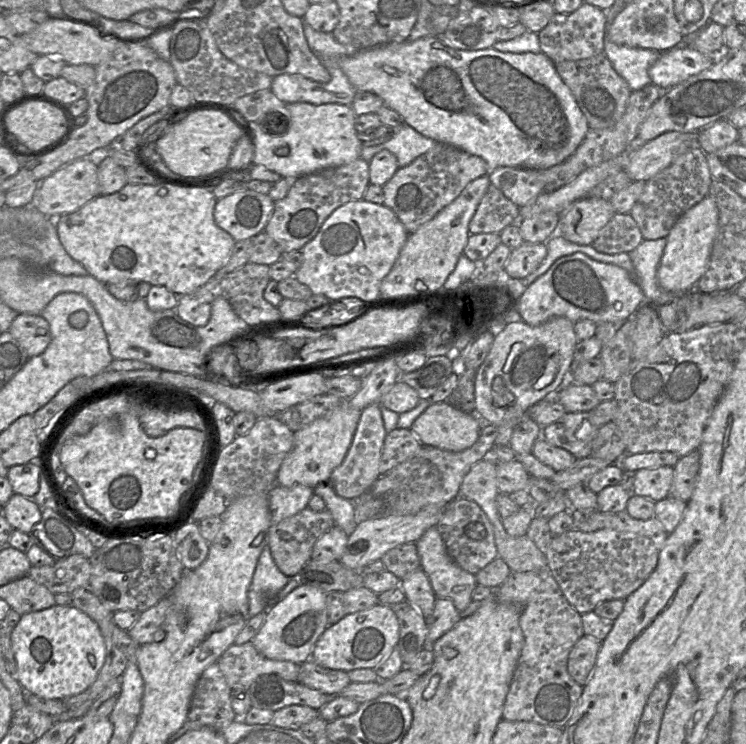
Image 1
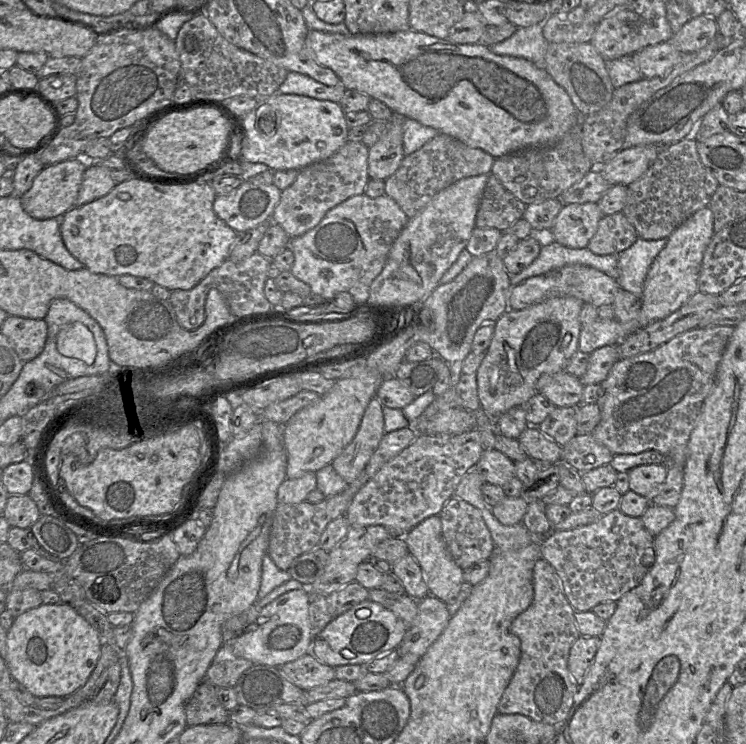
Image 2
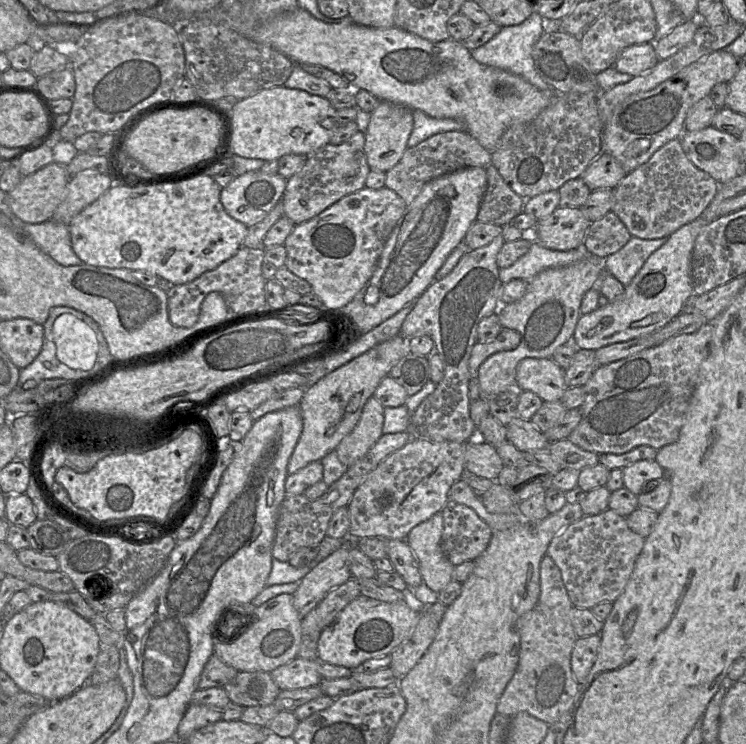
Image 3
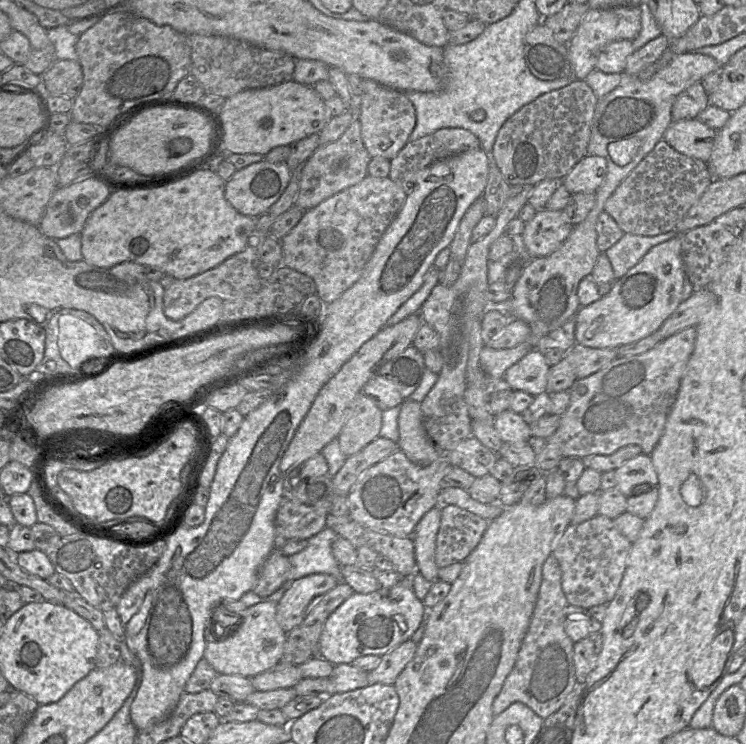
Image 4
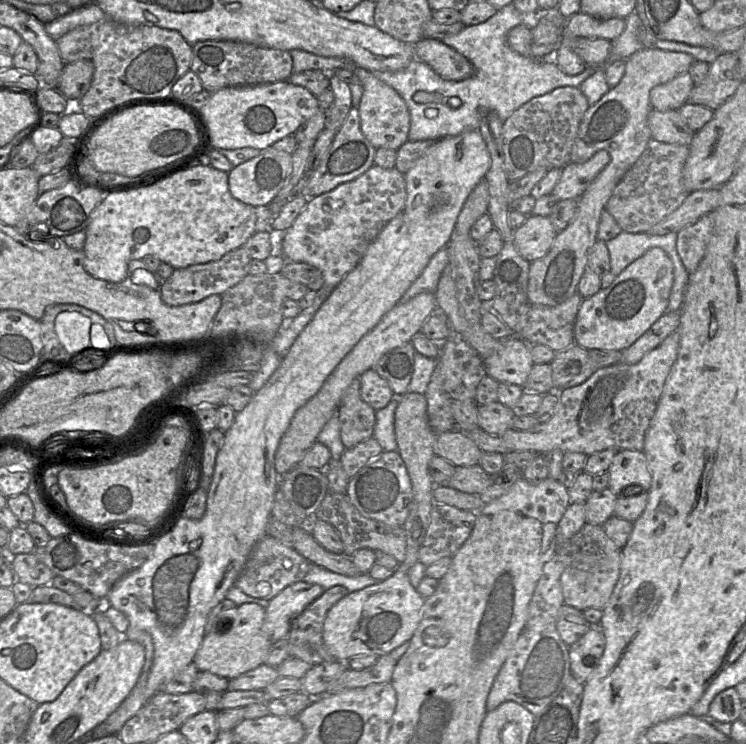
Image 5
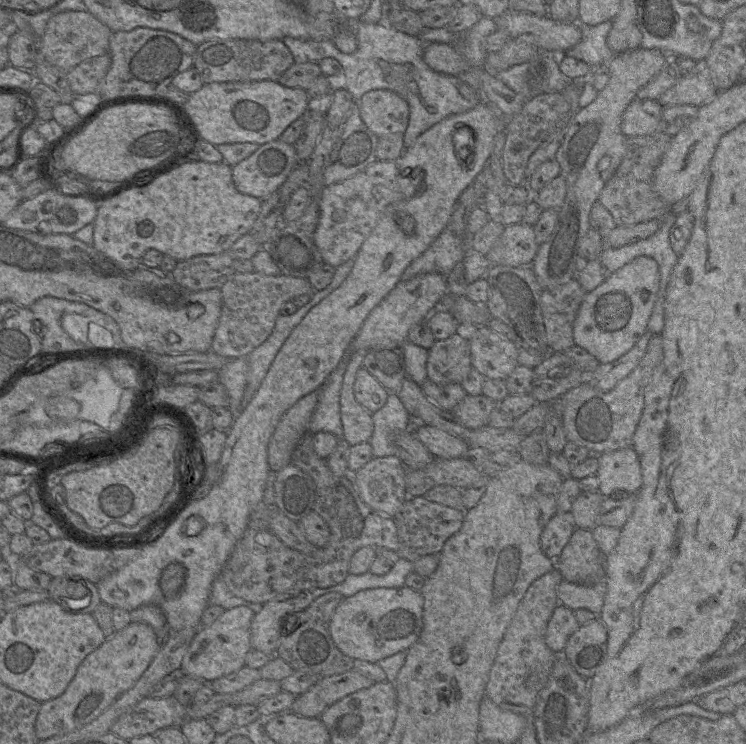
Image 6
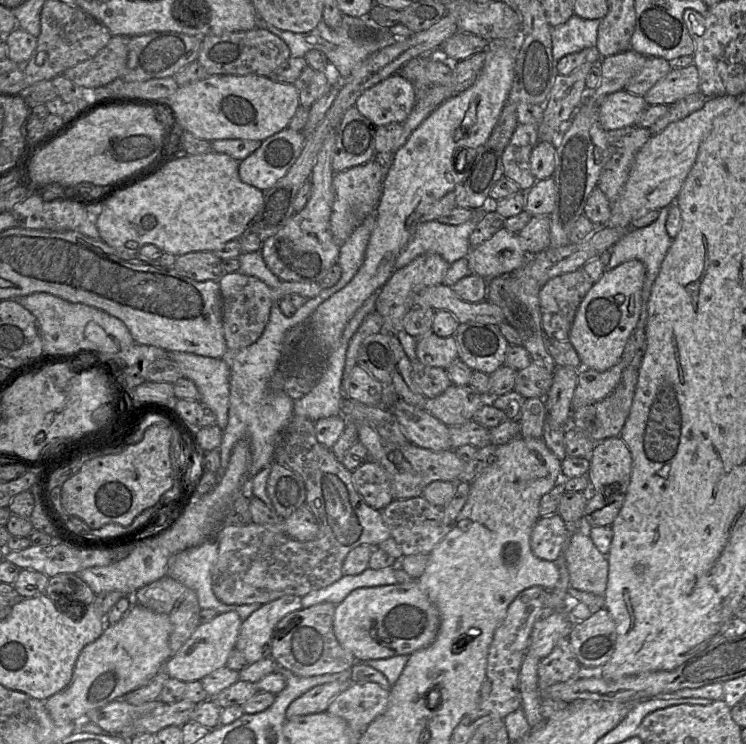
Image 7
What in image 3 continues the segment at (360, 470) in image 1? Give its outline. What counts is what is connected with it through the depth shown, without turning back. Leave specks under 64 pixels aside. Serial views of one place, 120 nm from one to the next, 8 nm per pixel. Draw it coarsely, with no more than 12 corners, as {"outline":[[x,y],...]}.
{"outline":[[370,397],[336,450],[350,467],[383,435],[384,407]]}

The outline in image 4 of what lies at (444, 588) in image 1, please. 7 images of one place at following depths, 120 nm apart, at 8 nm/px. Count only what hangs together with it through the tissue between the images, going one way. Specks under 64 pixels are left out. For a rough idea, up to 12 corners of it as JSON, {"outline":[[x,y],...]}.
{"outline":[[436,506],[417,523],[414,542],[417,571],[438,580],[435,548],[440,519]]}

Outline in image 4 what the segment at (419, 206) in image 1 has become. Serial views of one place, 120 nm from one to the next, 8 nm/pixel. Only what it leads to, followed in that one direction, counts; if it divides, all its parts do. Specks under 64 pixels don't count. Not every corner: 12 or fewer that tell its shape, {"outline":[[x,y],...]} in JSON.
{"outline":[[463,128],[408,141],[388,177],[408,195],[433,163],[481,148]]}

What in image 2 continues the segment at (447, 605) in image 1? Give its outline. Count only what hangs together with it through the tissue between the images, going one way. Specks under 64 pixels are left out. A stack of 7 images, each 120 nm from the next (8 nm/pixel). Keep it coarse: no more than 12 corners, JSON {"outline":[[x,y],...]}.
{"outline":[[433,595],[399,647],[400,656],[422,657],[445,630],[450,614]]}

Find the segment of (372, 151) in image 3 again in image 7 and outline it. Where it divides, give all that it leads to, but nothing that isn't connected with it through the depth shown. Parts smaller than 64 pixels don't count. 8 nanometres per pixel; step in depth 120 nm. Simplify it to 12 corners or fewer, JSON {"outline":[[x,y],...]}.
{"outline":[[395,73],[356,100],[375,126],[403,123],[416,89]]}

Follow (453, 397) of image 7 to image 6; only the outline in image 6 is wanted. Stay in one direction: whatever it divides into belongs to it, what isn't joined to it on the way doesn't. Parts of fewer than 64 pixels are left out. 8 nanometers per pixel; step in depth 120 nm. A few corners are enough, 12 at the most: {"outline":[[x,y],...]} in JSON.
{"outline":[[467,394],[451,413],[464,427],[488,426],[498,403]]}

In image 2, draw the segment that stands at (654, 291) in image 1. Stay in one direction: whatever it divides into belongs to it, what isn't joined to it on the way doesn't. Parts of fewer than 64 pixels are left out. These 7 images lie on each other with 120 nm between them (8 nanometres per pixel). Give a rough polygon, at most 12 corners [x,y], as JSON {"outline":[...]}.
{"outline":[[639,237],[618,253],[616,280],[641,298],[667,241]]}

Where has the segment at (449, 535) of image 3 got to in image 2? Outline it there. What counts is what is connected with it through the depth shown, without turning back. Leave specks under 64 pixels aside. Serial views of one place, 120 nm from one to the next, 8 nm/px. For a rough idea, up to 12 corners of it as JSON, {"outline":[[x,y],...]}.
{"outline":[[453,496],[439,516],[462,570],[495,544],[478,508]]}

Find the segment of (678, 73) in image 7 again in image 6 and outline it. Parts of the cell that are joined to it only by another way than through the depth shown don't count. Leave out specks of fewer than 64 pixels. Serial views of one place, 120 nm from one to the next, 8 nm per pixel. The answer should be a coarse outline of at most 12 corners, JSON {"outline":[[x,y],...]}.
{"outline":[[709,67],[689,75],[656,100],[661,106],[710,102],[718,94]]}

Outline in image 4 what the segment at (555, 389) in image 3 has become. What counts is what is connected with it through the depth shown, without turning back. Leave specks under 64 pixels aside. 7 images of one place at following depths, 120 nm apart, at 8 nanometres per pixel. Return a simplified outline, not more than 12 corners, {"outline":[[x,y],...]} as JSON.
{"outline":[[532,349],[505,371],[514,391],[546,392],[549,368]]}

